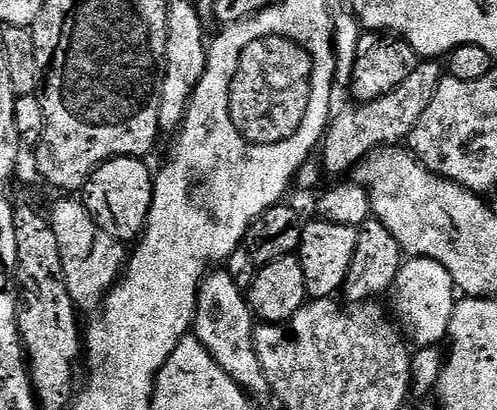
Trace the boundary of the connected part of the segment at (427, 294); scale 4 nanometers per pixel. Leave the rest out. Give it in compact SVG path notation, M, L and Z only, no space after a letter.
M430 258L408 259L395 280L394 294L396 319L416 347L435 348L448 339L459 298L454 278L445 265Z

